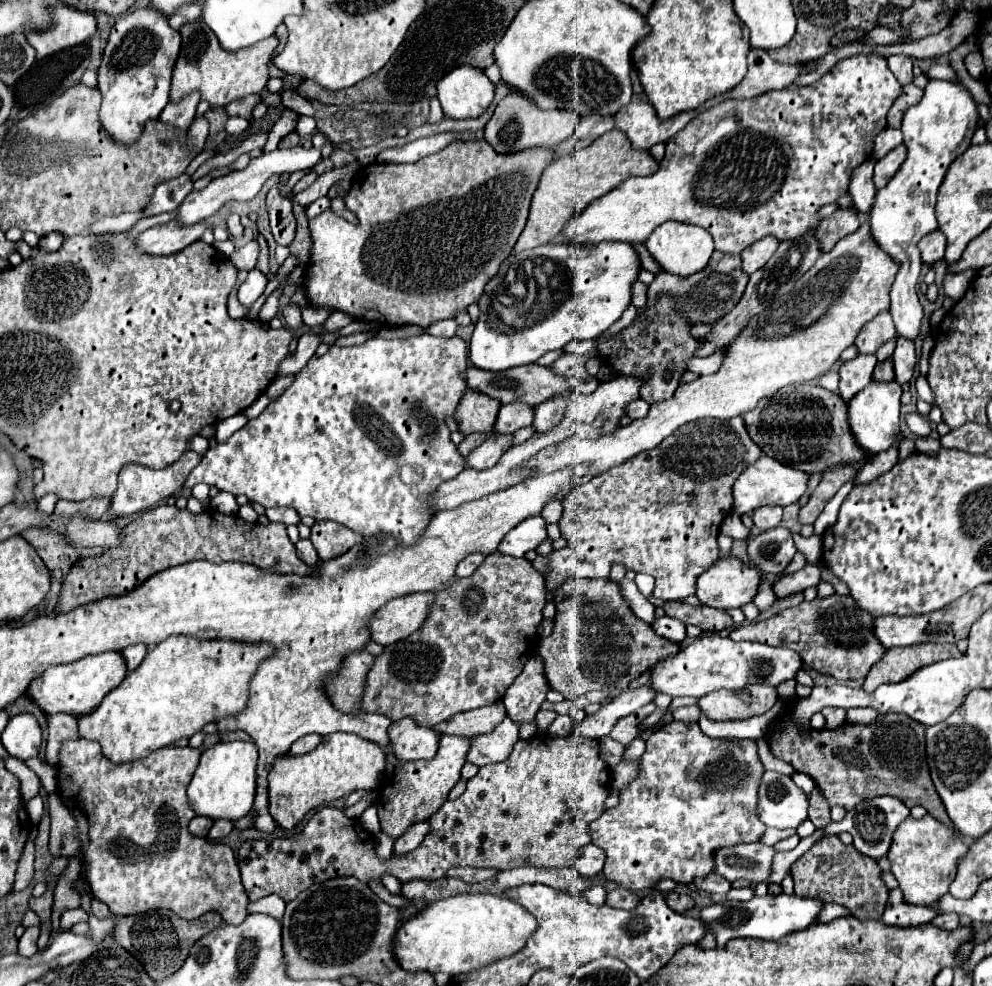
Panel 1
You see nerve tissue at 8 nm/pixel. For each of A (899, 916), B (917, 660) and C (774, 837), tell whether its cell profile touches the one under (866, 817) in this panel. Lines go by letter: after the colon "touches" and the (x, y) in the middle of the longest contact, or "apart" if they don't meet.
A: apart
B: apart
C: apart

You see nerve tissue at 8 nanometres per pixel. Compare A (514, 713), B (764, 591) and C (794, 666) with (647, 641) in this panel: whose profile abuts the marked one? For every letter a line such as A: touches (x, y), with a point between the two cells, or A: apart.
A: touches (543, 669)
B: apart
C: touches (666, 658)

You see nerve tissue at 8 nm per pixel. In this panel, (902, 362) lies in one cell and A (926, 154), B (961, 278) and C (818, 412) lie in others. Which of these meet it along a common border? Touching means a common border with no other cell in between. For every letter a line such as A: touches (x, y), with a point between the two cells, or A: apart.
A: touches (905, 337)
B: apart
C: apart

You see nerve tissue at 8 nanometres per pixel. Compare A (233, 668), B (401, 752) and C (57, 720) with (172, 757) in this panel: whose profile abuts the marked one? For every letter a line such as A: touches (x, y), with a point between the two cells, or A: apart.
A: touches (120, 762)
B: apart
C: touches (60, 746)

